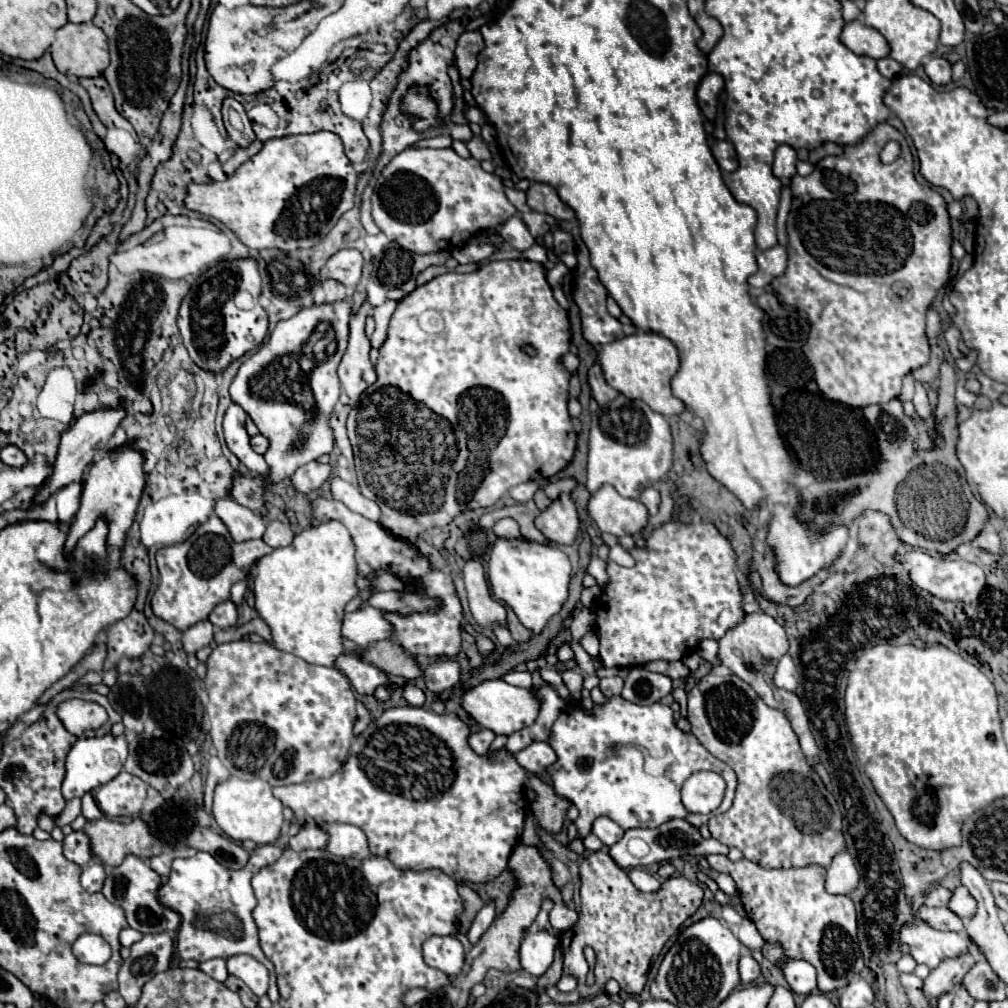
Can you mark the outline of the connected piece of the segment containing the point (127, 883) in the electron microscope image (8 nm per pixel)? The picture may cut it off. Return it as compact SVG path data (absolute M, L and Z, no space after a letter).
M126 857L120 867L108 871L102 893L108 901L120 905L126 911L126 921L132 929L140 933L160 933L160 931L176 933L180 925L180 917L176 911L160 905L156 897L158 887L160 887L160 875L152 871L146 861L140 861L138 857Z

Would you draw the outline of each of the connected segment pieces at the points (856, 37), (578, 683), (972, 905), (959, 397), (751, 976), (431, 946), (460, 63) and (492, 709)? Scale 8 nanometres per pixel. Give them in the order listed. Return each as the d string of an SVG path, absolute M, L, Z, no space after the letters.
M858 21L848 23L842 31L842 43L856 55L866 55L872 59L884 59L890 55L888 41L872 27L864 27Z
M566 669L566 671L562 671L562 679L564 679L564 685L572 691L572 695L574 695L574 697L580 697L584 677L582 677L580 673L576 673L574 669Z
M958 887L954 889L954 895L952 895L952 901L948 905L960 919L964 917L974 917L976 913L976 899L968 893L968 889L964 887Z
M960 381L956 387L956 401L960 405L974 405L974 401L976 401L976 395L964 389L964 381Z
M752 955L740 957L740 981L742 985L750 985L760 977L760 965L754 961Z
M454 935L430 937L422 949L424 949L424 961L430 967L440 969L450 977L460 975L464 965L464 947L458 941L458 937Z
M464 31L456 45L456 67L460 71L460 77L470 79L476 65L478 65L478 51L480 45L484 45L480 31Z
M500 679L484 681L478 687L472 687L462 697L462 707L484 727L494 731L496 735L512 735L528 725L532 725L540 713L540 701L532 695L530 689L508 685Z

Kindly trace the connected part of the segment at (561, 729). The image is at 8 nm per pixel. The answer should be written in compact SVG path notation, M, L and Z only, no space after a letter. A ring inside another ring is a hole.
M618 695L610 697L606 707L602 707L604 711L600 717L596 717L596 709L598 707L594 707L592 711L584 711L574 705L564 709L554 721L548 741L558 755L558 761L548 767L548 773L552 775L554 791L570 799L580 811L580 817L574 821L580 839L590 833L594 819L600 815L610 817L622 829L656 827L674 817L688 819L692 825L700 827L702 823L708 823L710 817L730 809L736 791L736 773L720 759L712 757L702 745L698 745L698 741L692 739L692 733L682 733L674 723L670 707L662 703L634 705ZM628 745L638 749L628 749ZM640 751L648 751L648 755L654 759L662 759L670 753L672 763L664 769L662 775L644 773L644 757L640 757ZM676 753L680 753L680 761L676 761ZM578 759L586 759L586 765L578 765ZM696 771L714 771L726 781L724 801L710 815L692 815L684 809L680 801L682 783Z

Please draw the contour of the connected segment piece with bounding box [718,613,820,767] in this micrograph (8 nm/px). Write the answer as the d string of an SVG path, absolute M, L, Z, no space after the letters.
M750 613L750 615L744 615L744 619L726 631L724 637L718 639L718 657L720 661L734 673L738 675L740 679L744 679L746 683L752 685L752 689L762 697L762 701L772 707L772 709L778 709L786 715L786 719L790 721L794 733L798 735L800 739L800 747L802 747L802 753L806 755L806 761L808 765L816 767L820 763L820 755L818 755L818 745L808 729L808 719L804 715L804 707L800 703L800 699L796 697L796 693L792 691L784 691L784 689L778 689L774 685L774 673L776 673L776 665L780 661L782 655L788 653L788 637L784 633L784 627L778 625L772 617L768 617L766 613Z

